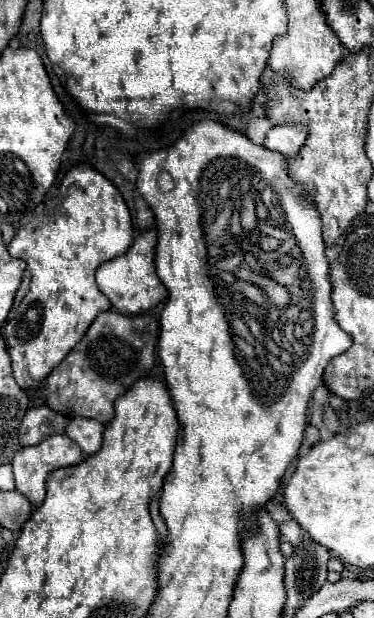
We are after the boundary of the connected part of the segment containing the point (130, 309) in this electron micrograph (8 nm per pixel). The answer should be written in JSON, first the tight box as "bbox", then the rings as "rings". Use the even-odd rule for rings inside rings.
{"bbox":[95,227,167,315],"rings":[[[151,227],[133,241],[133,245],[127,249],[127,253],[119,255],[111,261],[105,261],[103,265],[97,267],[97,273],[95,273],[97,275],[97,285],[109,297],[115,311],[125,313],[125,315],[137,315],[137,313],[149,311],[161,299],[167,297],[167,289],[159,281],[159,277],[155,273],[155,265],[153,265],[155,241],[157,241],[157,233]]]}

